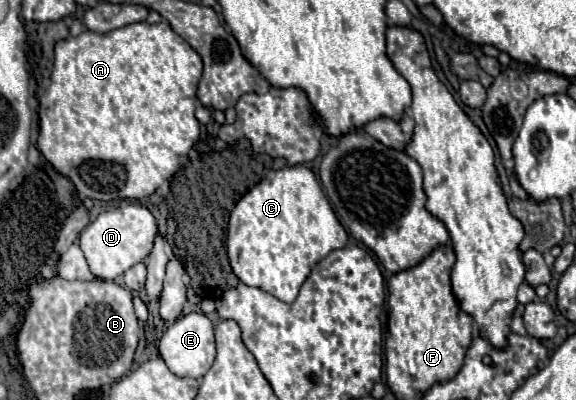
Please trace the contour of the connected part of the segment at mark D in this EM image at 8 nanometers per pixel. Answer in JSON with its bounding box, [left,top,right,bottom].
[80,203,158,281]

